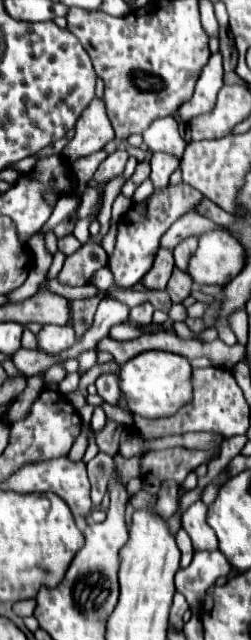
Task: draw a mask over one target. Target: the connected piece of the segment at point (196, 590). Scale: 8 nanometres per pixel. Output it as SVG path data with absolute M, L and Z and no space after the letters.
M220 550L196 552L192 564L176 574L176 590L186 596L190 610L196 612L206 590L216 582L216 578L228 576L230 570L232 566Z

